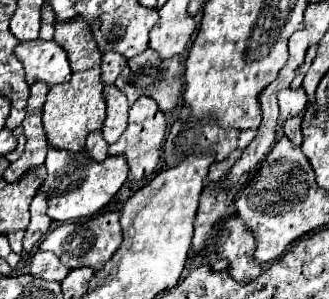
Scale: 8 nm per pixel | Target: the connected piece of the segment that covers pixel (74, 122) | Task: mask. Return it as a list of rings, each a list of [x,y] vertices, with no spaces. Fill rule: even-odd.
[[[74,18],[70,22],[58,22],[54,24],[54,28],[56,28],[54,42],[62,46],[68,54],[68,62],[72,66],[72,80],[68,84],[50,88],[46,104],[44,104],[44,114],[42,114],[44,132],[46,132],[50,146],[60,148],[60,150],[80,152],[84,150],[86,136],[94,130],[100,130],[106,118],[106,106],[102,98],[104,84],[100,80],[102,52],[96,48],[92,32],[82,18]]]

